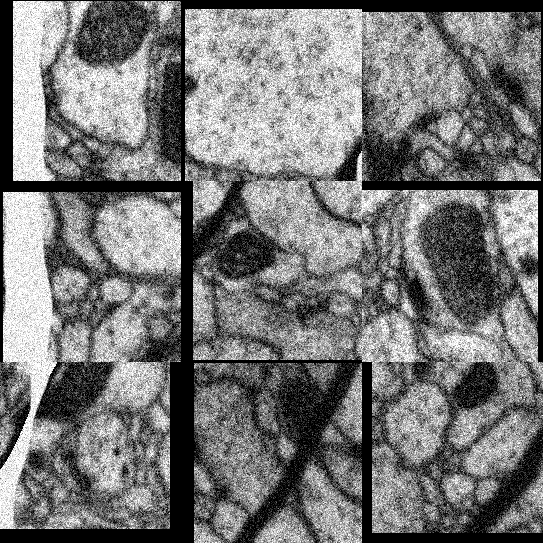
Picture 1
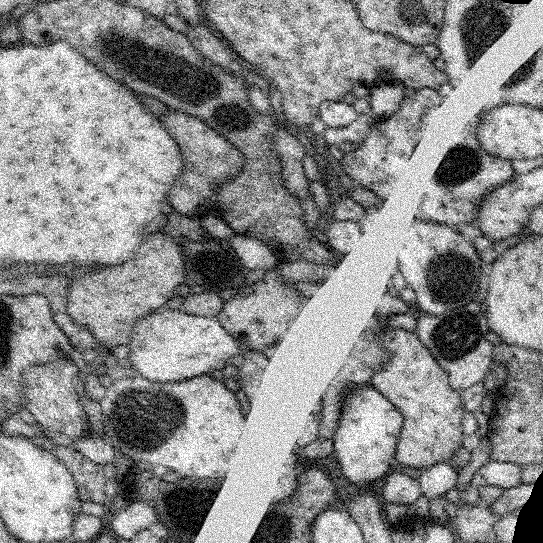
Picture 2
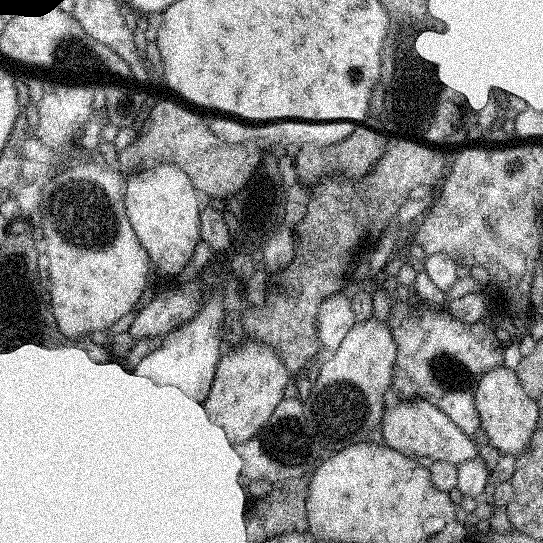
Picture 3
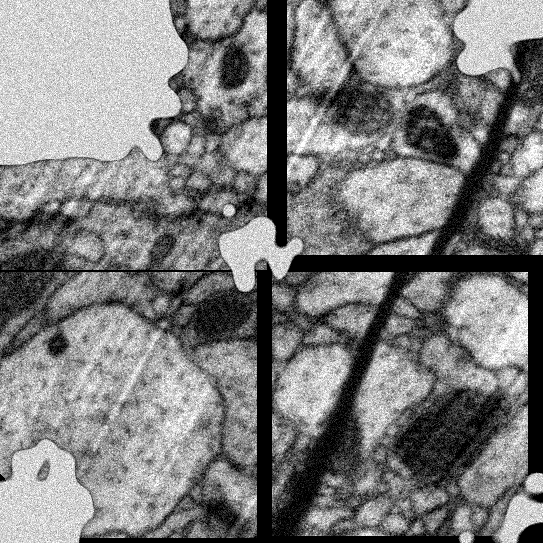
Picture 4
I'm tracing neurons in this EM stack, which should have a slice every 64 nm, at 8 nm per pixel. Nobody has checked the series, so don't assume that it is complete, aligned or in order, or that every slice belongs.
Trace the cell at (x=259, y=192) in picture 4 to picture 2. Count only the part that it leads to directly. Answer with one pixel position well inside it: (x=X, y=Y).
(x=345, y=237)

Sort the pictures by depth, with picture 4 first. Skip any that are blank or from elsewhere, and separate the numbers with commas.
4, 1, 3, 2

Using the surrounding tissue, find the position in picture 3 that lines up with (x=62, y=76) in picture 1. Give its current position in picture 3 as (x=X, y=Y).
(x=134, y=260)

